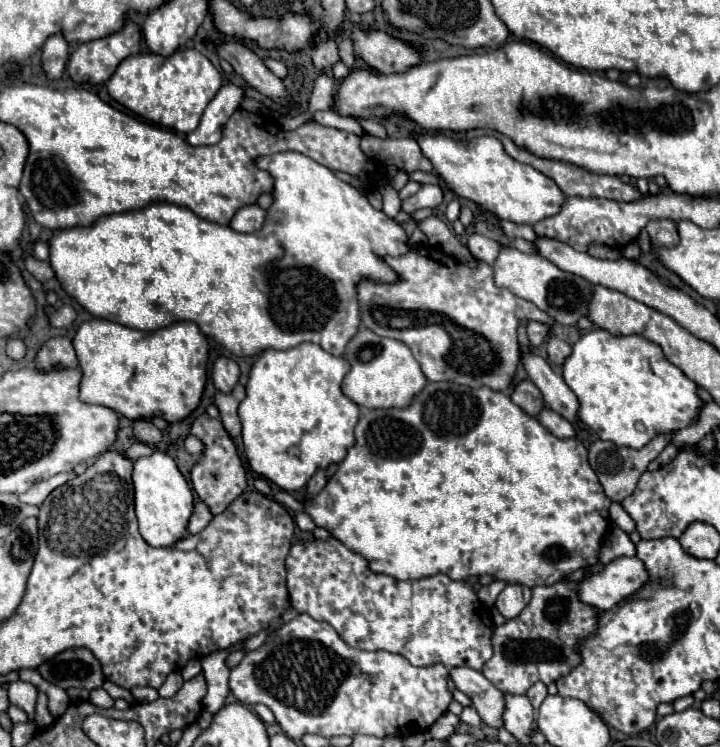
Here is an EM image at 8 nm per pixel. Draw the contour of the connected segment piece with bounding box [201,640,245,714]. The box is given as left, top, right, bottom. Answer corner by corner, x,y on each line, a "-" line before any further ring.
245,640
233,644
233,648
223,648
223,650
211,652
209,656
205,656
201,660
205,678
207,678
207,696
205,696
203,704
209,714
215,714
225,704
225,698
229,694
229,672
231,672
227,666
227,658
233,650
243,648
243,644
245,644

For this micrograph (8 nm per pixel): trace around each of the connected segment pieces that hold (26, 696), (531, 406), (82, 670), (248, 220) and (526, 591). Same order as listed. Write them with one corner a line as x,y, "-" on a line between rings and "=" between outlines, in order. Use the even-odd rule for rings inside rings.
17,680
17,682
11,682
9,688
9,702
23,708
29,718
35,716
35,700
37,700
37,688
29,682
23,682
23,680
=
523,380
521,384
515,386
515,392
511,394
511,400
531,416
539,416
539,412
545,408
545,402
543,402
543,396
541,396
539,388
529,380
=
69,648
47,660
37,672
51,684
67,688
101,688
103,672
97,658
87,648
=
251,204
251,206
241,208
233,216
233,220
231,220
229,226
233,230
237,230
237,232
257,232
257,230
261,230
261,226
265,222
265,216
267,216
267,212
261,206
=
507,584
505,590
499,594
495,608
503,614
503,618
511,620
521,614
521,610
529,604
531,600
531,588
523,584

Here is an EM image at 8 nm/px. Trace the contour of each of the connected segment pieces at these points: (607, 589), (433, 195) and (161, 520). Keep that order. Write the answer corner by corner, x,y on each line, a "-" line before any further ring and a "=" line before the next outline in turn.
617,558
603,572
591,574
579,584
579,598
599,610
609,610
649,584
649,572
639,558
=
423,184
421,190
415,196
403,200
401,210
411,214
411,212
415,212
419,208
435,208
441,202
443,202
443,188
435,186
435,184
=
153,452
149,458
135,460
133,468
135,486
135,514
139,520
139,532
151,546
173,546
187,532
189,516
193,514
193,492
179,472
175,460
165,452

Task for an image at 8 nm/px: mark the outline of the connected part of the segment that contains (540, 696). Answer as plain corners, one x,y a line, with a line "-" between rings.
535,682
535,684
529,688
529,692
527,692
527,698
531,700
531,704
533,704
535,710
543,704
545,696
547,696
547,686
545,686
543,682

